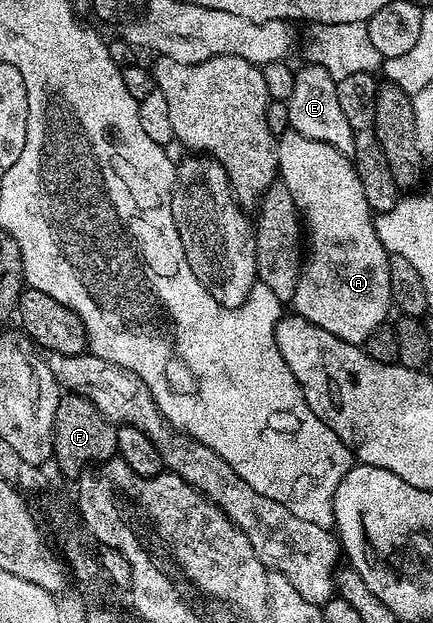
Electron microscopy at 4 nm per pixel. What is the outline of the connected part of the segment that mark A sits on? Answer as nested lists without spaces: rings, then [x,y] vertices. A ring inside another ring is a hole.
[[[290,130],[284,132],[277,142],[277,171],[280,183],[285,185],[295,202],[307,237],[307,251],[303,256],[299,286],[295,286],[291,301],[292,311],[307,318],[307,322],[315,322],[315,326],[323,326],[327,334],[343,338],[343,342],[364,345],[365,339],[388,321],[385,319],[391,313],[393,299],[390,255],[385,251],[383,242],[379,242],[379,234],[375,234],[375,214],[367,206],[363,182],[359,182],[353,161],[333,146],[327,146],[327,142],[315,142],[315,138],[305,138],[303,134]]]

